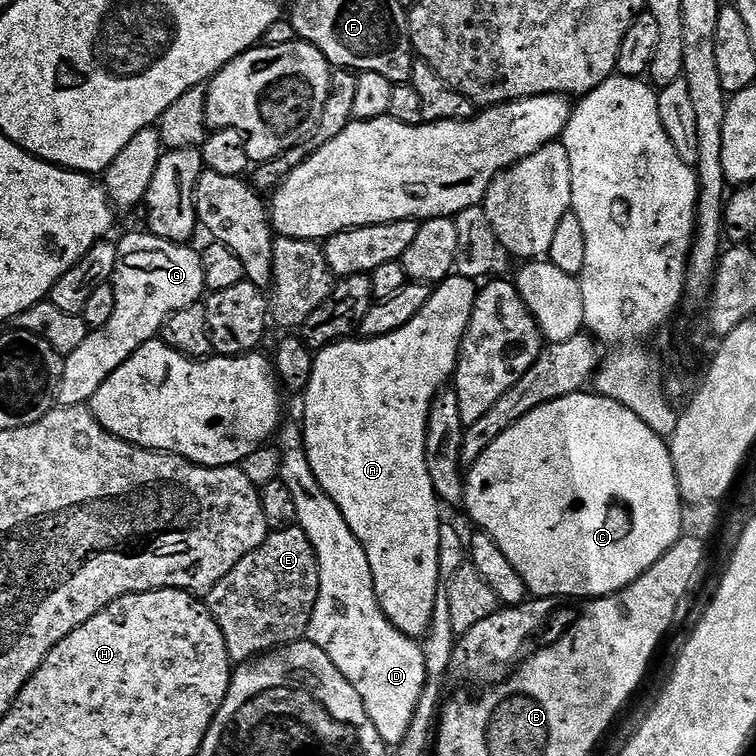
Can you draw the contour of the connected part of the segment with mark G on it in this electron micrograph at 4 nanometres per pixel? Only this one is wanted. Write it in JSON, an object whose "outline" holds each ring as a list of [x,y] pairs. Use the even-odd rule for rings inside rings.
{"outline":[[[147,230],[132,232],[118,240],[120,253],[110,281],[114,290],[114,314],[106,326],[91,329],[86,342],[64,357],[62,378],[56,391],[59,407],[87,405],[98,386],[102,386],[122,362],[130,359],[143,344],[161,335],[164,323],[174,312],[190,307],[205,295],[200,252],[188,247],[192,246],[163,240]]]}

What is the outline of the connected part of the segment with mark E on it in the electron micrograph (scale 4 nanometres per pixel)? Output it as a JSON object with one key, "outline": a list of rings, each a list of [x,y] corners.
{"outline":[[[293,526],[269,531],[262,546],[246,554],[246,558],[242,558],[242,562],[222,578],[222,582],[208,591],[206,603],[214,622],[218,622],[218,630],[222,630],[222,638],[226,638],[229,658],[233,662],[247,662],[286,644],[295,644],[307,633],[319,589],[320,571],[314,546],[310,546],[310,538],[306,538],[299,526]]]}

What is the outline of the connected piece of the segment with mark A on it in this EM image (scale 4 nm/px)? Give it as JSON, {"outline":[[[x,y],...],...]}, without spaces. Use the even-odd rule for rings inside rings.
{"outline":[[[453,274],[447,280],[441,280],[439,284],[435,285],[430,302],[426,306],[422,306],[419,314],[410,318],[410,322],[406,322],[406,326],[385,336],[349,338],[319,349],[315,353],[314,374],[310,374],[308,389],[302,393],[302,400],[304,400],[304,420],[302,419],[304,449],[306,450],[306,458],[310,458],[310,470],[314,470],[314,478],[318,478],[318,486],[322,486],[322,490],[326,490],[326,494],[330,494],[330,498],[334,498],[334,502],[342,510],[342,518],[346,518],[346,522],[350,526],[350,530],[354,530],[358,542],[362,542],[362,546],[366,550],[366,558],[370,558],[370,570],[374,574],[374,590],[378,594],[378,602],[382,606],[386,618],[402,634],[413,638],[423,637],[427,633],[434,614],[434,602],[438,598],[438,586],[441,584],[438,558],[440,557],[440,526],[442,523],[440,511],[442,511],[442,505],[434,490],[434,482],[430,482],[430,470],[426,466],[428,415],[436,395],[453,379],[456,363],[460,360],[460,344],[464,340],[468,323],[472,321],[477,291],[477,281]]]}

